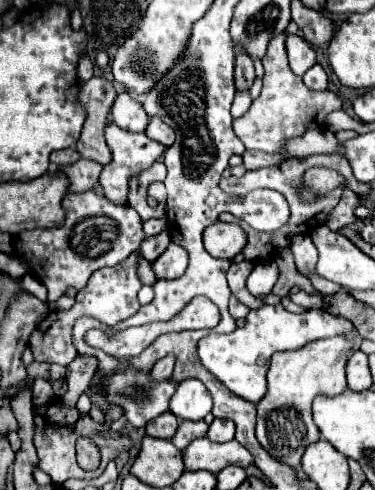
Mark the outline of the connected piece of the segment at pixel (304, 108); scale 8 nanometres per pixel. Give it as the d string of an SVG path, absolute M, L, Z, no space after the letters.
M284 34L274 38L268 46L268 54L262 60L264 64L264 88L262 94L252 102L248 112L242 118L234 120L234 132L244 142L248 150L262 150L262 152L280 152L280 142L284 138L300 138L304 130L310 128L324 128L324 118L342 108L342 100L326 90L326 92L312 92L304 86L302 78L292 74L286 58L284 48Z

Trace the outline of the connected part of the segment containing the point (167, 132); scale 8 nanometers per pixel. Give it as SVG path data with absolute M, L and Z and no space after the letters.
M160 118L150 120L150 124L146 128L146 136L160 142L160 144L164 144L166 148L172 146L172 142L174 142L174 130L166 122L162 122Z

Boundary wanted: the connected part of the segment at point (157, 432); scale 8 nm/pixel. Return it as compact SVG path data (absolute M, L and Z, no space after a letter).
M164 412L146 424L146 434L152 438L172 438L178 428L178 420L172 412Z

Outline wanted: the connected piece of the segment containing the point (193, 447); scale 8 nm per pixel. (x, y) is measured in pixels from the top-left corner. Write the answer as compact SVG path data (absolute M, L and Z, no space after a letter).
M208 438L190 442L190 446L184 448L182 458L186 470L208 470L208 472L220 472L230 464L248 468L254 460L252 454L236 440L230 440L226 444L216 444L210 442Z

